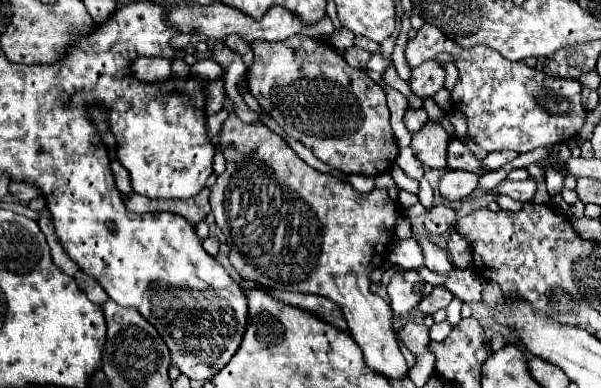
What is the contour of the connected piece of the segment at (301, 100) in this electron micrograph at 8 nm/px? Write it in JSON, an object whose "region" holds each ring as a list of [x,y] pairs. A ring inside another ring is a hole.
{"region":[[[292,36],[282,42],[256,42],[252,50],[254,62],[246,72],[248,90],[260,108],[274,118],[290,138],[310,148],[318,160],[346,174],[378,176],[392,168],[398,156],[398,144],[390,128],[386,94],[364,70],[352,68],[334,46],[304,36]]]}

